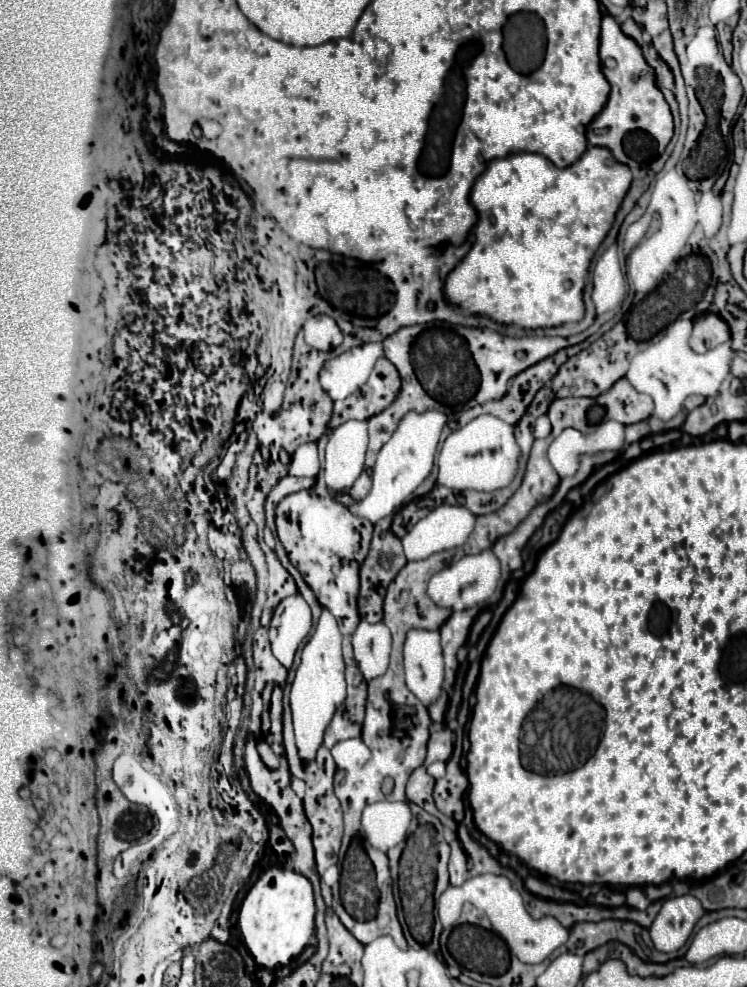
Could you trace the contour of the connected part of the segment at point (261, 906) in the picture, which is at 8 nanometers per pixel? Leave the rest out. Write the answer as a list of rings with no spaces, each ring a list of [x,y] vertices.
[[[270,868],[246,894],[238,926],[254,960],[264,968],[278,968],[298,956],[310,942],[314,932],[314,914],[314,888],[310,880],[294,870]]]

